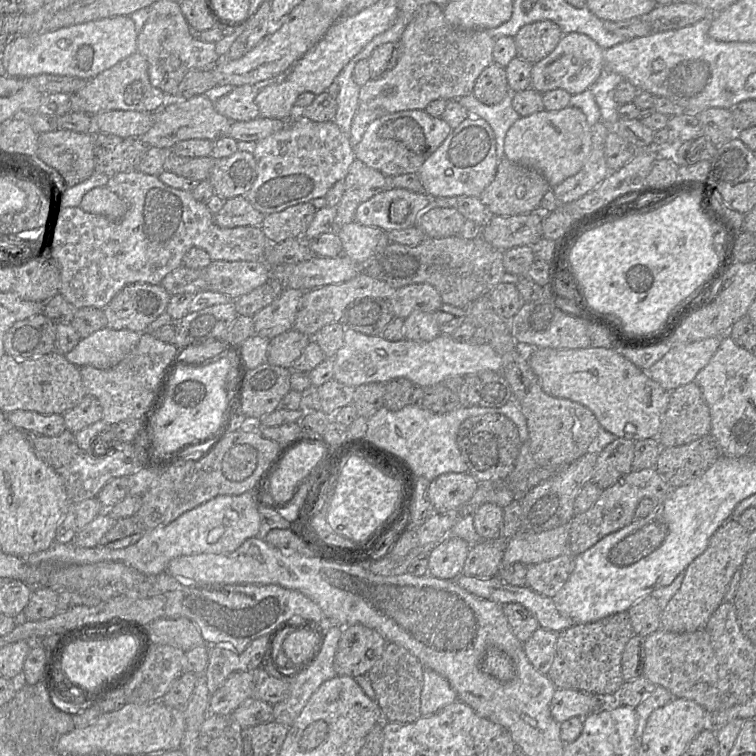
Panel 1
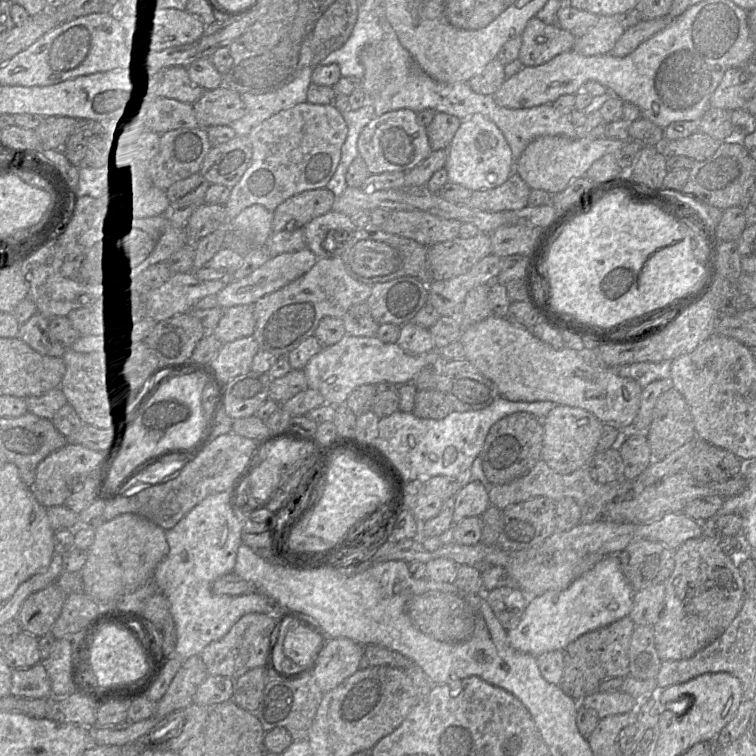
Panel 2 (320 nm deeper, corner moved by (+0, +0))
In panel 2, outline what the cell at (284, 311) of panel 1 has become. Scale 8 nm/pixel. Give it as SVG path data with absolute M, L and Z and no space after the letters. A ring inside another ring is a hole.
M238 305L224 309L223 316L211 332L222 343L253 334L255 318L252 305Z

